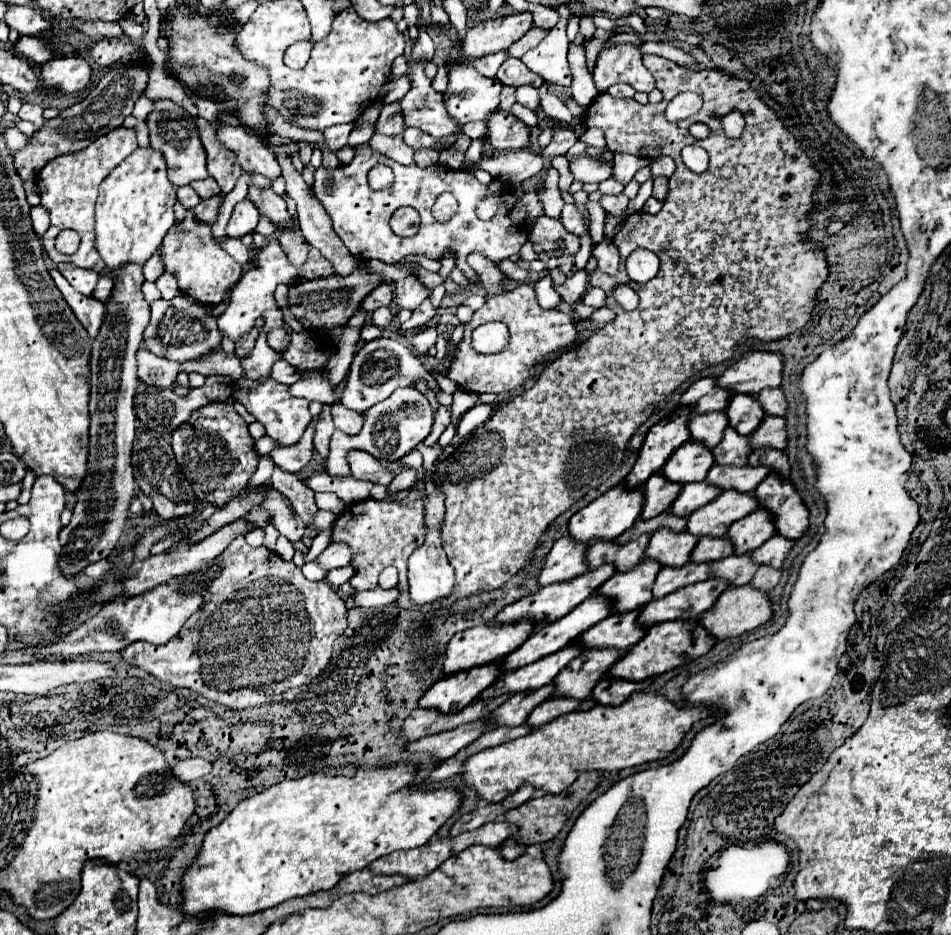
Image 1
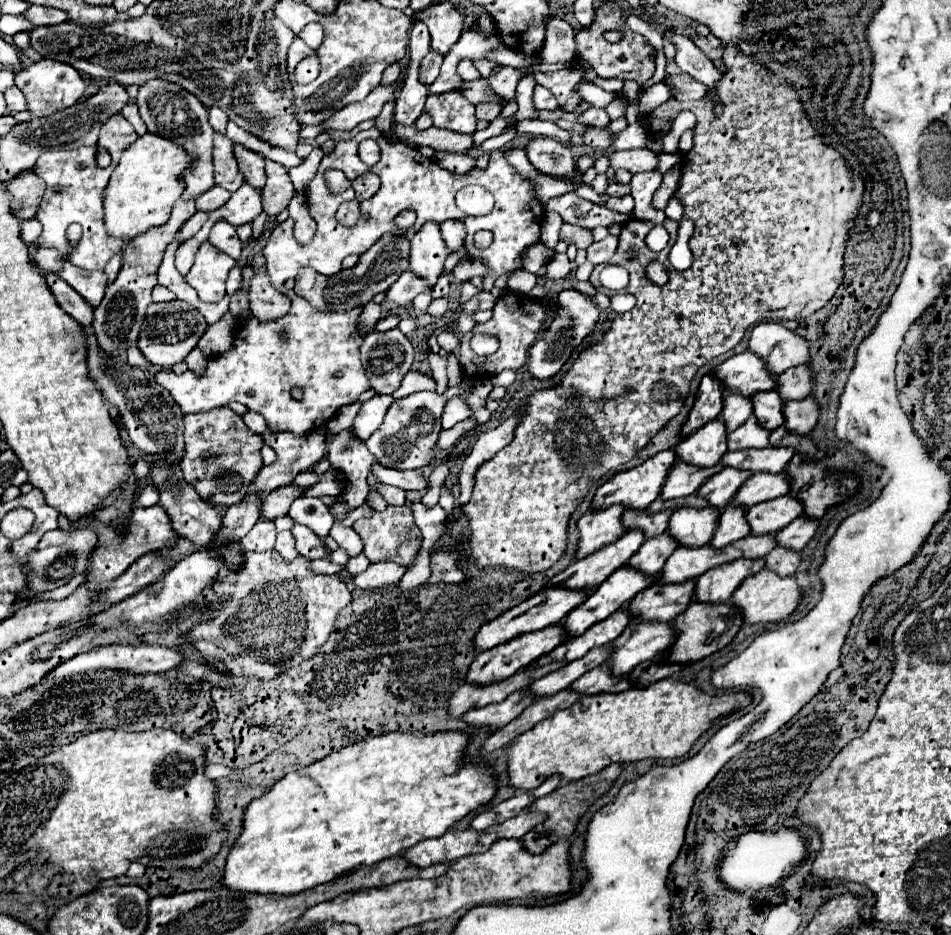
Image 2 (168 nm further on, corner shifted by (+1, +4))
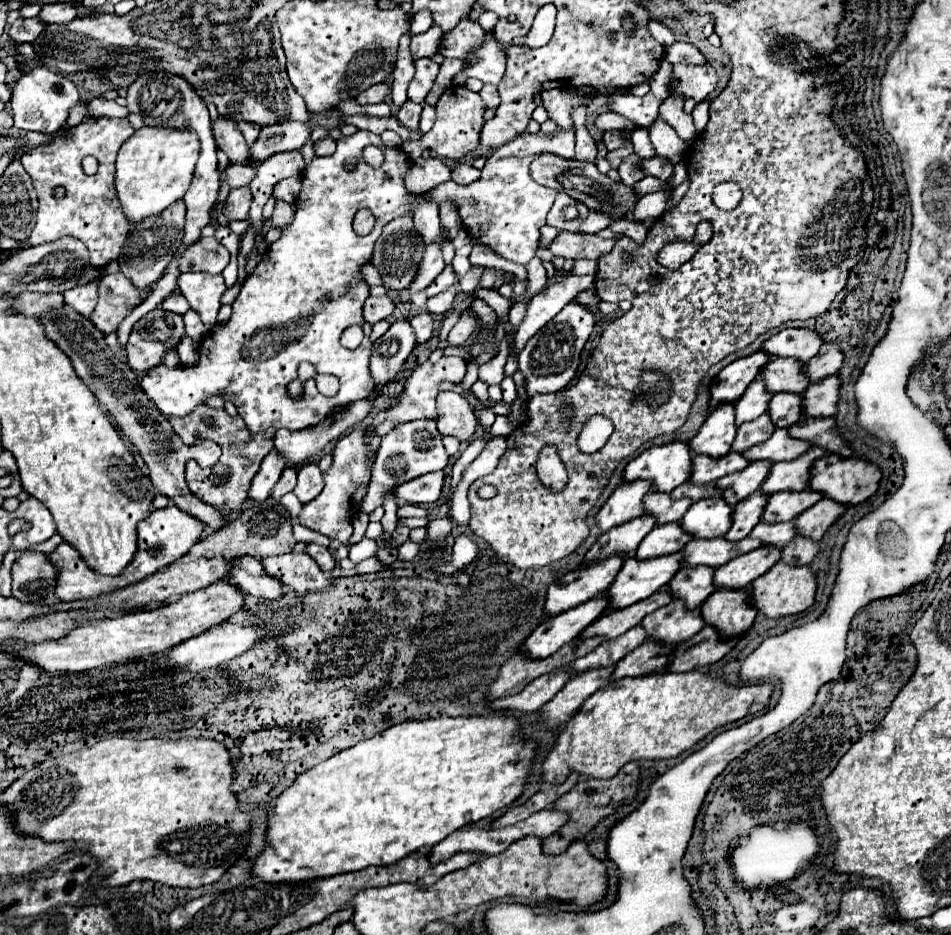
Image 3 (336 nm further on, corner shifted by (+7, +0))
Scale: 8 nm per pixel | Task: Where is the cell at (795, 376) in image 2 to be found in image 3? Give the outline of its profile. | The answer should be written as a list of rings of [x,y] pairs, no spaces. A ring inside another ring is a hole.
[[[822,344],[820,352],[804,366],[804,376],[808,376],[810,384],[816,384],[824,380],[826,376],[832,376],[842,366],[842,352],[838,346]]]

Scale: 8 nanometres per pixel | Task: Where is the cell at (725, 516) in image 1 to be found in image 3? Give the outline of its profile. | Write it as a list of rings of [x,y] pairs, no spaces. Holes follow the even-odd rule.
[[[810,448],[806,454],[802,454],[800,458],[792,460],[792,462],[776,462],[770,468],[768,478],[764,480],[764,484],[760,486],[760,492],[764,492],[766,496],[774,494],[774,492],[802,492],[808,488],[808,478],[810,478],[810,466],[816,458],[824,456],[822,448]]]

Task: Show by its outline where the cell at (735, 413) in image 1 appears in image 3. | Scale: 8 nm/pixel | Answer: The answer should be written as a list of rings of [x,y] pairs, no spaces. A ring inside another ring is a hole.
[[[774,394],[768,402],[768,414],[776,428],[788,428],[802,416],[800,394]]]

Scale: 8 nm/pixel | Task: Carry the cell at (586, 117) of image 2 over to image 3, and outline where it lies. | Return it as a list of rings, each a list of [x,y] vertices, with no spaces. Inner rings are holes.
[[[602,112],[602,114],[596,116],[596,128],[602,130],[602,132],[606,132],[606,130],[620,130],[620,128],[632,130],[632,128],[636,128],[636,124],[630,122],[624,116],[616,114],[616,112]]]

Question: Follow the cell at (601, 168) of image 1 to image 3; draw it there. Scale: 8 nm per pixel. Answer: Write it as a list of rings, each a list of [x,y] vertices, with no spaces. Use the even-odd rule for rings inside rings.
[[[654,156],[654,158],[646,158],[640,162],[640,168],[646,176],[654,176],[658,180],[668,180],[672,176],[672,164],[660,156]]]

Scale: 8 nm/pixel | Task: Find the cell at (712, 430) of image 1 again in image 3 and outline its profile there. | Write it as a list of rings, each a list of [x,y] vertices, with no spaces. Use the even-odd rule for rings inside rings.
[[[760,380],[752,382],[744,396],[740,396],[740,400],[734,402],[734,410],[736,410],[736,426],[740,426],[742,422],[750,422],[756,420],[760,414],[766,412],[768,408],[768,400],[772,398],[772,394],[768,394],[764,390],[764,384]]]

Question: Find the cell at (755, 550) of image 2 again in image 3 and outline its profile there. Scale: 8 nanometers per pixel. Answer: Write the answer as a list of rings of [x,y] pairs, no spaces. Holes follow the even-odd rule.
[[[760,522],[760,524],[750,532],[750,538],[760,540],[762,546],[784,548],[784,546],[796,536],[796,530],[794,530],[792,524],[794,524],[794,522],[784,522],[784,524],[764,524],[764,522]]]

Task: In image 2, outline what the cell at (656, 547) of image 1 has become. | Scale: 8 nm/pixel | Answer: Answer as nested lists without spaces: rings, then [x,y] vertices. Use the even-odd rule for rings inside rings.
[[[714,506],[708,508],[678,508],[672,518],[670,518],[670,528],[668,532],[680,542],[686,544],[688,548],[700,548],[710,544],[720,512]]]

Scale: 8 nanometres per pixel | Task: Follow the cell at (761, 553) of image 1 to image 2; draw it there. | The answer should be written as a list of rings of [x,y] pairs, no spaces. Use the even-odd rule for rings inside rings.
[[[798,516],[796,520],[792,520],[788,526],[784,526],[776,538],[778,544],[784,548],[792,548],[792,550],[802,550],[816,534],[820,522],[816,518],[808,518],[808,516]]]

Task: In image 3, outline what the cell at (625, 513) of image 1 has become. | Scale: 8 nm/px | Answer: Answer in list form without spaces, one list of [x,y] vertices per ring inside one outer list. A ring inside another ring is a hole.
[[[670,442],[644,450],[624,468],[624,484],[648,480],[654,492],[672,492],[684,484],[690,474],[692,452],[686,442]]]

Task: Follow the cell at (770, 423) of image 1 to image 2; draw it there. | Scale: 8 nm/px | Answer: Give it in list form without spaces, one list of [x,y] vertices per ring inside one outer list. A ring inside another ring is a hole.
[[[808,396],[798,402],[790,400],[784,406],[784,416],[786,416],[784,426],[794,434],[808,434],[816,426],[818,414],[820,414],[820,404],[816,402],[814,396]]]

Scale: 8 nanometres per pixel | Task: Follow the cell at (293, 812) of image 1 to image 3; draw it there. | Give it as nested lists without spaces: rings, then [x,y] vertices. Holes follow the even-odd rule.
[[[438,716],[434,720],[410,720],[410,722],[390,726],[388,730],[380,732],[378,736],[374,736],[370,740],[362,740],[362,742],[334,754],[332,758],[320,762],[318,766],[302,772],[278,798],[270,800],[266,840],[272,840],[272,844],[270,842],[264,844],[264,850],[252,862],[250,876],[258,878],[262,882],[268,882],[268,884],[304,882],[304,880],[312,880],[312,878],[334,876],[334,874],[340,874],[340,872],[354,872],[354,870],[360,870],[360,868],[366,868],[366,866],[388,866],[388,864],[394,864],[400,858],[416,852],[422,846],[430,848],[430,846],[438,844],[440,840],[444,840],[454,830],[494,814],[496,810],[508,806],[510,802],[514,802],[522,794],[522,786],[526,782],[528,768],[530,768],[530,762],[534,758],[534,744],[522,742],[516,734],[518,734],[518,722],[514,718],[508,718],[508,716],[488,716],[488,718]]]

